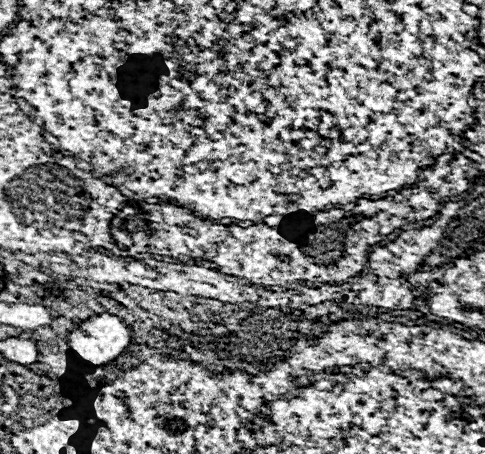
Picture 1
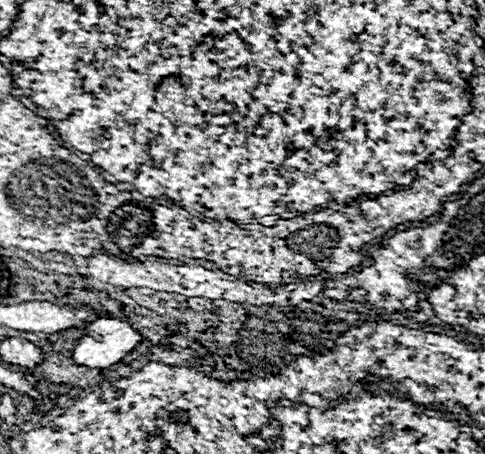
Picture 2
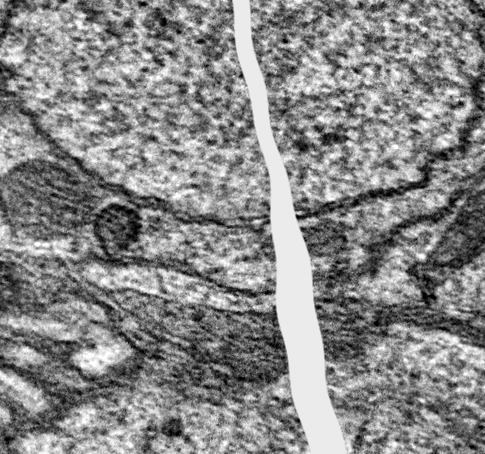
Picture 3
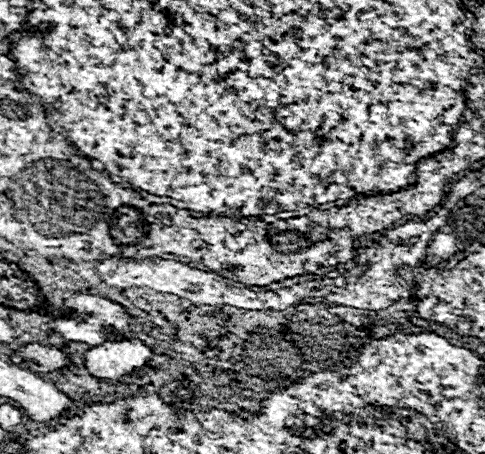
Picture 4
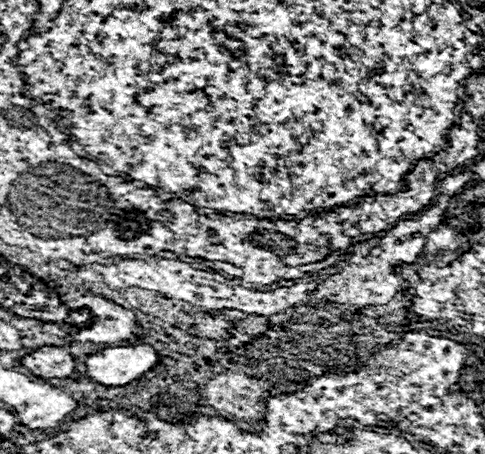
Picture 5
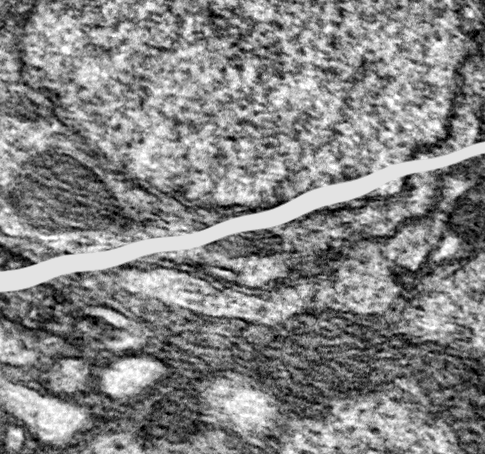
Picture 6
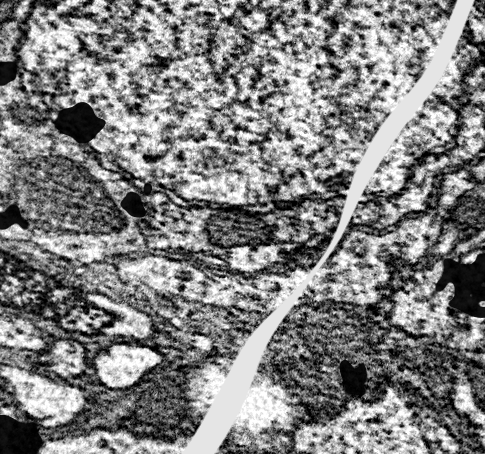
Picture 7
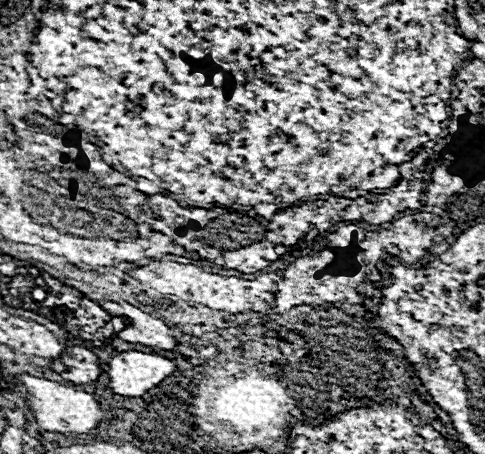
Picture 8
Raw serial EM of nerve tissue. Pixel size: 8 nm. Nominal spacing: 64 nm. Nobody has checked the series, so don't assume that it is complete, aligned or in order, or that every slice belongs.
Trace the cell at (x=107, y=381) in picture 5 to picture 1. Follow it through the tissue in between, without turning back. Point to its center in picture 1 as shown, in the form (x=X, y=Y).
(x=102, y=338)

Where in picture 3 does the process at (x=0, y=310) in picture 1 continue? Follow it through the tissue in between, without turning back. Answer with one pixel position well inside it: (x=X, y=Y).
(x=65, y=321)

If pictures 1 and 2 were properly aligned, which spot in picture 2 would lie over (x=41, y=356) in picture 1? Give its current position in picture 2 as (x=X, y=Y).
(x=37, y=356)

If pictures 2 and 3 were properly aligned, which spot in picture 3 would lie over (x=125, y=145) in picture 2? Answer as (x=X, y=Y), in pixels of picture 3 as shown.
(x=115, y=149)

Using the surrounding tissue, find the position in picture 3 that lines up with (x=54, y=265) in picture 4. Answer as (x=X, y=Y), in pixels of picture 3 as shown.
(x=45, y=267)

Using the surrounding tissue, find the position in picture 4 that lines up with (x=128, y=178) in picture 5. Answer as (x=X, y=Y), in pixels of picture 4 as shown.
(x=123, y=180)

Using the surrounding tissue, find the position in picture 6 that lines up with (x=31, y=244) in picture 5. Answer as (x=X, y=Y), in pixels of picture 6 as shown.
(x=30, y=235)

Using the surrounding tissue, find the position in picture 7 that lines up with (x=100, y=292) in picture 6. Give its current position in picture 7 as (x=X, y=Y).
(x=92, y=278)

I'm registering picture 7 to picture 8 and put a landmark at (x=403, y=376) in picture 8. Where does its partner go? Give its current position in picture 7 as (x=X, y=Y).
(x=408, y=379)

